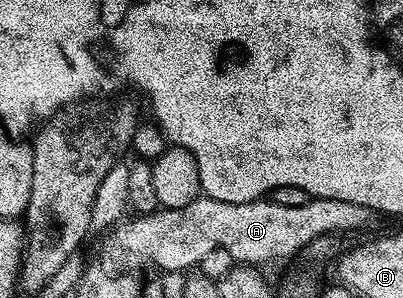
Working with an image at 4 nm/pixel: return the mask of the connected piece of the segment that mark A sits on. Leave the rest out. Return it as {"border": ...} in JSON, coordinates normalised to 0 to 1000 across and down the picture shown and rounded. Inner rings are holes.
{"border":[[[499,654],[447,701],[397,698],[365,725],[335,721],[270,768],[256,809],[266,862],[290,886],[340,909],[350,889],[387,889],[395,909],[464,909],[494,896],[531,836],[556,836],[586,879],[650,893],[650,876],[717,862],[759,839],[772,812],[826,782],[868,785],[926,732],[923,705],[846,668],[774,661],[747,695],[707,695],[670,668],[618,681],[548,681],[548,668]],[[471,889],[484,889],[474,893]]]}

